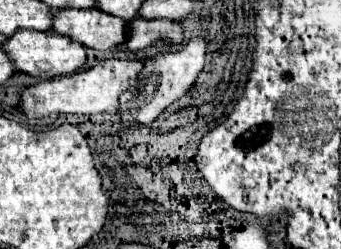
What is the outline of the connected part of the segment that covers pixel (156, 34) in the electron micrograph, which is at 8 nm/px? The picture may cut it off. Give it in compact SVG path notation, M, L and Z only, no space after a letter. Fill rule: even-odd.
M134 18L128 24L128 40L122 44L124 50L142 50L158 40L168 40L170 44L182 42L182 30L172 20Z

